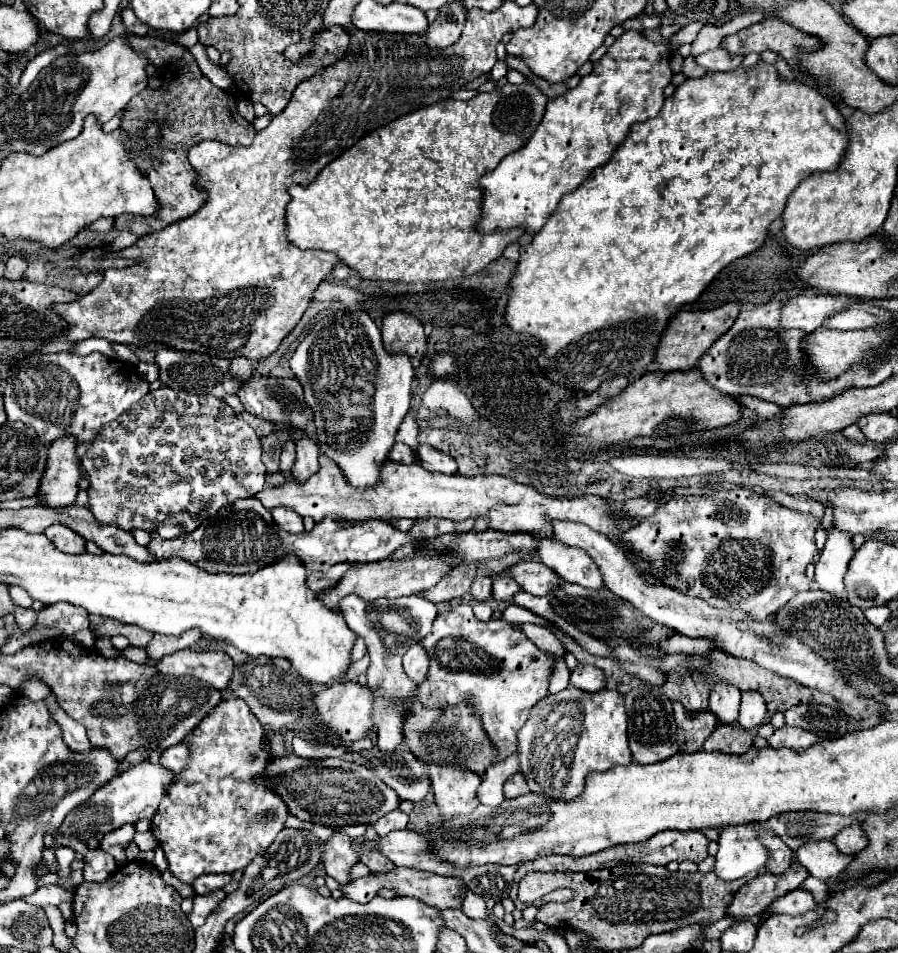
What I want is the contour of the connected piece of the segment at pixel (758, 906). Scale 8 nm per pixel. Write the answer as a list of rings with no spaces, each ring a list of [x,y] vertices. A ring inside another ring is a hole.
[[[794,863],[786,873],[782,875],[770,875],[762,873],[750,883],[746,883],[732,899],[730,907],[726,909],[728,917],[754,917],[760,915],[774,899],[780,895],[786,895],[788,891],[794,891],[802,885],[802,881],[808,877],[808,871],[802,869],[802,865]]]

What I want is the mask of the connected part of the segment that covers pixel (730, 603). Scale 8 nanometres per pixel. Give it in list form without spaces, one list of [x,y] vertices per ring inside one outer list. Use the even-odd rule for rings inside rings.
[[[728,489],[712,495],[672,497],[670,503],[662,505],[654,515],[642,519],[638,527],[626,531],[624,541],[644,559],[650,559],[654,571],[664,573],[664,585],[700,597],[718,609],[750,611],[758,621],[764,621],[778,613],[798,591],[810,589],[806,567],[818,553],[814,541],[816,525],[816,517],[786,509],[750,489]]]

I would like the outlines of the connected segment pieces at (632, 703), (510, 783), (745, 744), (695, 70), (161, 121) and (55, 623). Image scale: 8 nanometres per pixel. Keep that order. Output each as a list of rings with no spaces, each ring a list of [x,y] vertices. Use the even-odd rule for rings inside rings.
[[[646,685],[646,687],[636,687],[630,693],[624,695],[626,699],[626,713],[628,713],[628,739],[630,739],[630,749],[632,757],[636,763],[646,765],[646,763],[658,763],[674,753],[678,753],[678,743],[676,743],[676,721],[672,715],[672,701],[666,699],[658,687]]]
[[[516,773],[514,777],[510,777],[510,779],[506,781],[506,787],[504,787],[506,799],[520,797],[520,795],[524,795],[524,793],[528,793],[528,791],[530,791],[530,789],[526,787],[526,779],[524,779],[522,773]]]
[[[718,725],[716,731],[706,739],[706,751],[722,751],[732,755],[742,755],[752,747],[752,735],[738,725]]]
[[[686,57],[684,65],[682,65],[682,73],[686,77],[702,77],[706,73],[704,67],[698,67],[698,63],[694,61],[694,57]]]
[[[188,49],[174,63],[176,65],[170,69],[170,79],[166,79],[158,89],[146,87],[126,105],[122,113],[120,129],[128,133],[128,155],[132,157],[140,173],[152,183],[154,195],[158,199],[158,211],[152,217],[116,219],[114,229],[118,231],[128,229],[134,235],[146,235],[196,213],[204,203],[206,193],[194,187],[196,175],[192,165],[188,163],[188,149],[204,139],[216,139],[234,147],[250,145],[256,133],[252,123],[246,123],[246,119],[238,113],[236,99],[208,81],[208,77],[200,71],[194,55]],[[150,123],[156,123],[160,127],[156,145],[146,145],[146,139],[142,139],[144,129]]]
[[[58,601],[52,605],[44,605],[38,611],[36,625],[38,629],[60,629],[64,635],[72,635],[76,631],[88,629],[88,611],[84,607],[76,607],[66,601]]]

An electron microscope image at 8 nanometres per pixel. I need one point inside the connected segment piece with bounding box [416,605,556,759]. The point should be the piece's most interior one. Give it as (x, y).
(490, 662)

